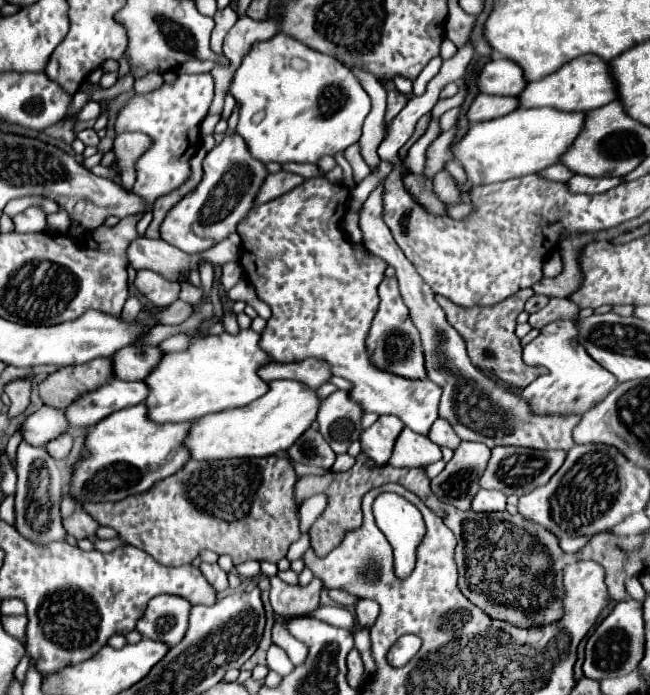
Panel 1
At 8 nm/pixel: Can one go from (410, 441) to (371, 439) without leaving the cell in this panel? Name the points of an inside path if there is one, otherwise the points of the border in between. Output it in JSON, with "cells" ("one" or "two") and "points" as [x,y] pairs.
{"cells":"two","points":[[388,464],[395,446],[395,441],[397,440],[397,437],[399,437],[399,435],[401,434],[401,431],[403,431],[403,429],[406,426]]}

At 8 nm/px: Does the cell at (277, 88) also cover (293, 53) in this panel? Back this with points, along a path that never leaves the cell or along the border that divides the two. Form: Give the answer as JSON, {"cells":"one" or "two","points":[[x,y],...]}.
{"cells":"one","points":[[263,75],[274,52]]}

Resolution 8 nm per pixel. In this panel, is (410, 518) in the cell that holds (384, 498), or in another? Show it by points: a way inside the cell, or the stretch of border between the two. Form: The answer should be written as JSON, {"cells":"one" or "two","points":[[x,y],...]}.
{"cells":"one","points":[[405,518]]}

